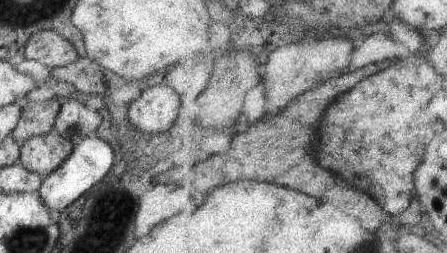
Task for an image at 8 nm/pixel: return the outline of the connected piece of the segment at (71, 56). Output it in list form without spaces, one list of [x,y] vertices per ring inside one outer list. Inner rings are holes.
[[[41,31],[29,37],[25,45],[25,57],[53,69],[73,63],[77,59],[77,53],[75,47],[67,43],[63,37],[59,37],[57,33]]]

